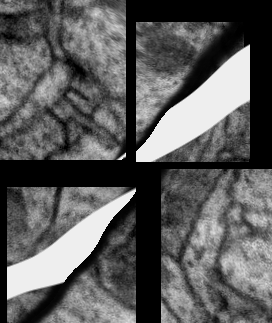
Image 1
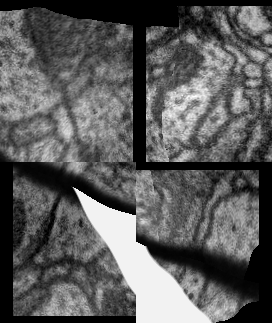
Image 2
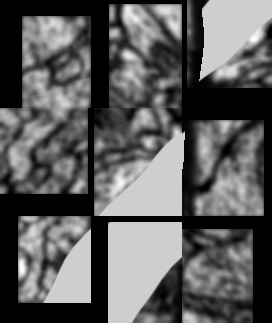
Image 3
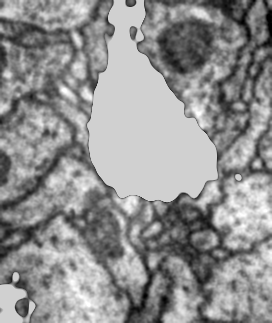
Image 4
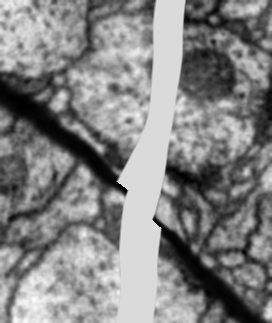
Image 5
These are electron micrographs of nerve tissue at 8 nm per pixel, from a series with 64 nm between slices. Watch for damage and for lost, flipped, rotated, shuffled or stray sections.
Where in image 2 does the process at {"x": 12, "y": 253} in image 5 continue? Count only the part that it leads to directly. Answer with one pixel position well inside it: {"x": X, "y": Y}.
{"x": 28, "y": 277}

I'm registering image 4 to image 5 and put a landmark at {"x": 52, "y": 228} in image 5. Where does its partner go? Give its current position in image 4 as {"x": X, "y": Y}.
{"x": 26, "y": 217}

